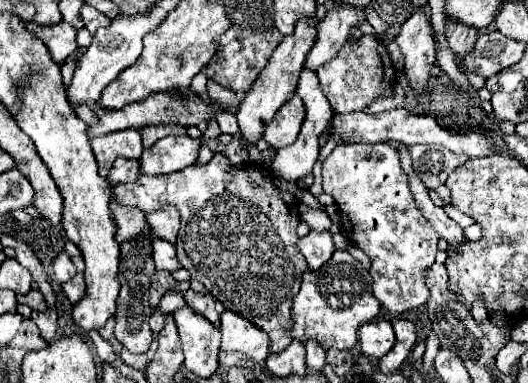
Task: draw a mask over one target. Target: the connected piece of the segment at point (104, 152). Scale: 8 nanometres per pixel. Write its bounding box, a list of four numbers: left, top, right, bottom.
[91,128,143,176]

